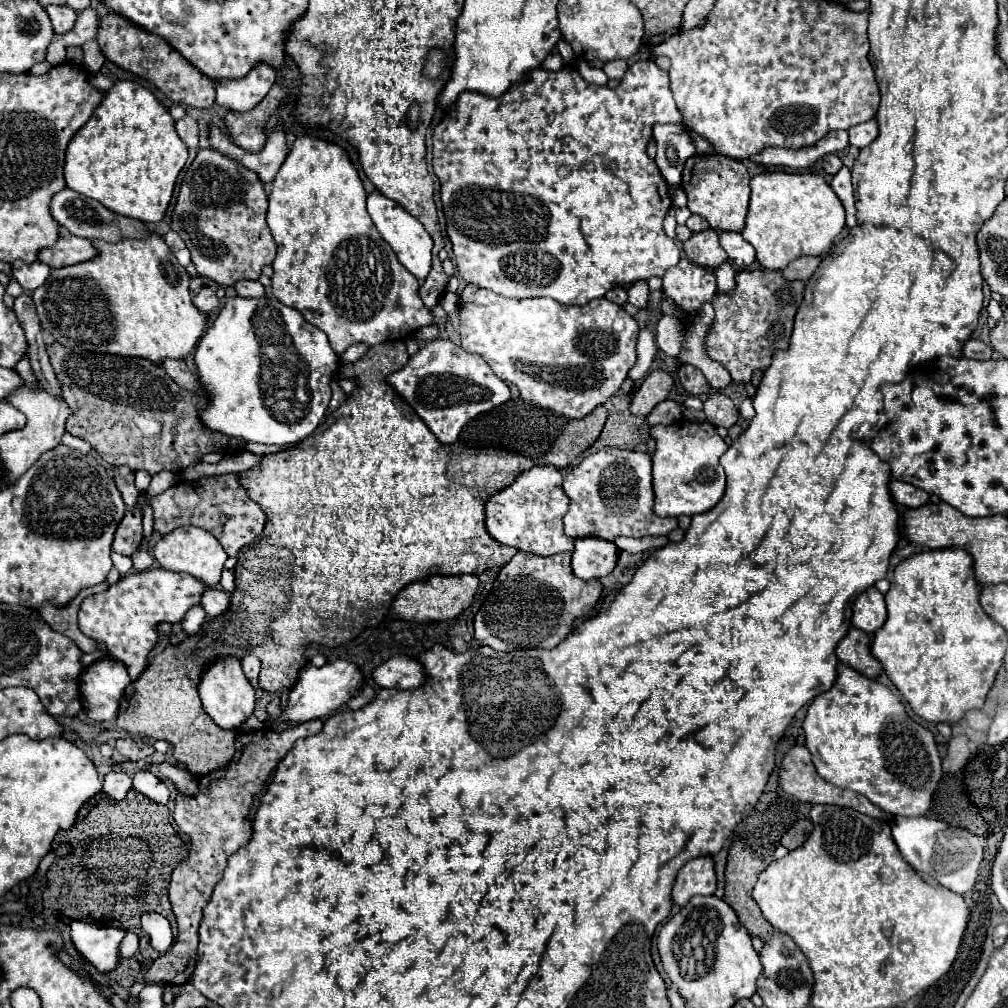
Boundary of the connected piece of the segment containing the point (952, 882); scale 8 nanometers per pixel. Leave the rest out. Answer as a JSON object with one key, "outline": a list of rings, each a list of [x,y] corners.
{"outline":[[[897,816],[891,824],[893,840],[901,850],[903,858],[911,862],[917,872],[933,876],[941,886],[965,894],[973,888],[979,876],[979,864],[983,860],[983,839],[959,827],[949,826],[934,817],[907,818]]]}

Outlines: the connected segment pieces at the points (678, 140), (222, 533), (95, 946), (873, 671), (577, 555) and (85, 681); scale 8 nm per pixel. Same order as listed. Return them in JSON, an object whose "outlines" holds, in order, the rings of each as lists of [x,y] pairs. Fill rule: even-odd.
{"outlines":[[[[655,124],[653,138],[657,142],[655,164],[659,166],[661,176],[667,180],[669,186],[679,186],[685,160],[695,154],[691,136],[679,126]]],[[[239,474],[207,476],[193,482],[177,482],[165,492],[153,496],[149,504],[153,508],[153,528],[159,534],[169,534],[179,526],[193,524],[215,534],[229,556],[237,556],[237,552],[245,544],[251,544],[263,532],[267,522],[265,512],[247,496],[247,490],[241,486]]],[[[71,922],[71,940],[79,956],[99,972],[111,972],[119,962],[119,942],[125,932],[119,928],[97,928],[87,922]]],[[[851,626],[847,636],[837,644],[835,656],[843,664],[847,664],[853,670],[861,672],[863,676],[877,678],[879,674],[883,674],[883,670],[881,670],[881,664],[871,656],[869,644],[871,644],[871,636],[867,632],[863,632],[863,630]]],[[[579,538],[573,550],[573,572],[583,580],[599,580],[613,572],[619,548],[599,538]]],[[[101,658],[81,672],[83,710],[95,721],[111,721],[117,716],[119,700],[131,682],[127,668],[113,658]]]]}

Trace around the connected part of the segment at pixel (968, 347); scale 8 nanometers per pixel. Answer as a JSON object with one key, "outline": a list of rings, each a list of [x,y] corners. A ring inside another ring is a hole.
{"outline":[[[969,338],[965,344],[963,344],[963,356],[967,358],[979,358],[979,360],[989,360],[993,354],[993,348],[987,346],[983,340],[977,340],[977,338]]]}

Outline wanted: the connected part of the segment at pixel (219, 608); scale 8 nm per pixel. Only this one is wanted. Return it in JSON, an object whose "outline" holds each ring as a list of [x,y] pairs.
{"outline":[[[207,588],[201,596],[201,606],[207,614],[219,616],[229,608],[229,594],[219,588]]]}

